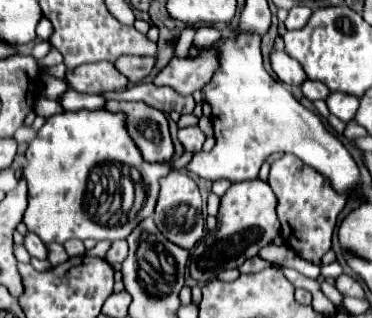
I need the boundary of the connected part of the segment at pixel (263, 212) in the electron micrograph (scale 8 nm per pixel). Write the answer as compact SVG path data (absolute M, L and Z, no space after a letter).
M262 179L234 183L222 197L216 219L216 231L206 235L190 255L190 273L196 281L202 283L214 279L212 271L216 273L218 269L240 267L248 257L254 257L260 247L272 243L274 237L278 237L280 233L280 223L276 217L276 195Z

